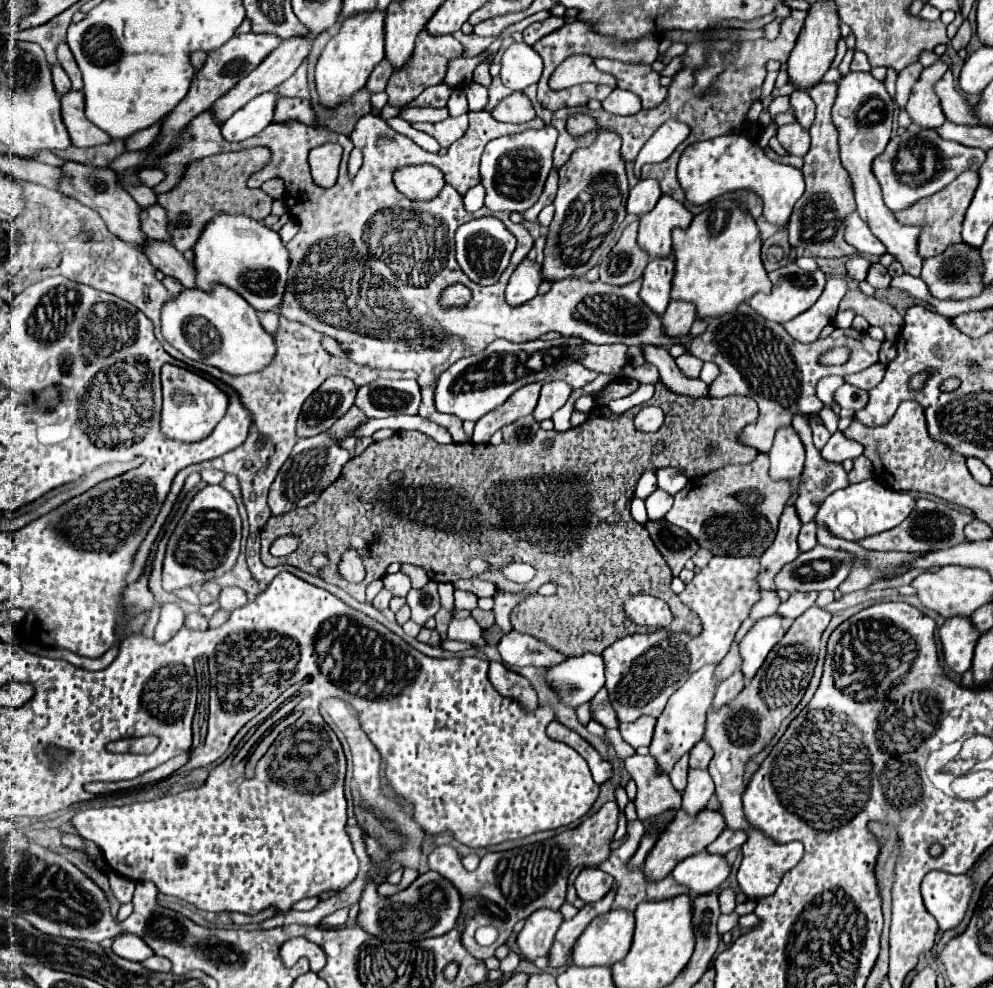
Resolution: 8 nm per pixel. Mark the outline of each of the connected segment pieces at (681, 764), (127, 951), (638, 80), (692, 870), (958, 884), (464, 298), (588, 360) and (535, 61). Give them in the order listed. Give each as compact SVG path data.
M689 755L681 757L681 759L677 761L677 765L673 767L673 771L669 773L669 777L671 777L671 783L675 785L675 789L677 789L679 793L683 793L683 789L685 789L685 781L687 781L687 771L689 771L689 765L687 765L687 761L689 761Z
M125 933L125 935L117 937L113 941L113 951L117 955L123 955L123 957L131 959L131 961L143 961L143 959L153 955L149 945L139 935L133 935L133 933Z
M597 57L595 67L605 73L611 73L617 79L619 89L633 91L635 95L639 95L643 109L653 109L665 99L667 87L659 83L661 75L653 71L651 65L629 65L607 57Z
M701 851L677 863L671 875L679 885L685 885L695 895L707 895L727 879L729 869L731 867L725 863L721 855Z
M931 871L921 883L923 903L943 931L955 927L963 919L971 893L973 881L969 875Z
M461 283L449 285L439 297L441 307L465 307L469 301L471 301L471 289L467 289Z
M585 345L587 357L581 359L581 363L587 369L593 369L597 373L617 373L625 363L625 345Z
M513 43L501 59L501 81L513 91L523 91L527 85L537 83L543 71L543 61L531 45Z

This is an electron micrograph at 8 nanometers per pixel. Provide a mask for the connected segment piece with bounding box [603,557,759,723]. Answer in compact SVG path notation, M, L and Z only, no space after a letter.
M713 557L709 561L709 565L699 569L695 573L693 581L685 585L685 591L678 594L679 599L693 612L696 612L701 619L703 631L699 637L691 637L685 633L669 633L669 631L661 629L657 633L623 637L603 651L605 677L607 677L605 689L609 691L609 701L621 723L635 721L641 715L659 717L661 709L665 709L665 705L667 705L667 699L689 679L689 675L693 675L697 669L701 669L705 665L717 665L727 655L739 625L747 619L751 605L759 599L759 585L755 581L757 571L759 571L757 557Z

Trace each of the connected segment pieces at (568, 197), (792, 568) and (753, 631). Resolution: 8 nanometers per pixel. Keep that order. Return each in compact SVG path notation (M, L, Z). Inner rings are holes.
M603 131L587 149L577 149L559 169L559 191L553 201L555 217L547 231L545 261L541 265L543 279L549 283L565 277L583 277L599 263L601 251L615 237L619 223L625 219L627 173L621 157L621 139Z
M817 545L785 565L775 577L775 587L789 593L837 589L849 575L851 563L853 557L849 553Z
M777 613L763 617L763 619L755 621L755 625L749 629L749 633L739 643L739 651L743 657L741 671L745 675L745 683L749 683L749 679L753 679L757 669L763 665L767 653L783 639L783 635L789 627L785 621L787 619Z

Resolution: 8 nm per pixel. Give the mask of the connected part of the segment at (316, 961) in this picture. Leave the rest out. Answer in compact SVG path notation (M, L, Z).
M296 937L285 942L279 951L284 965L292 967L301 956L307 957L311 963L311 971L321 971L326 965L326 956L323 950L304 937Z

